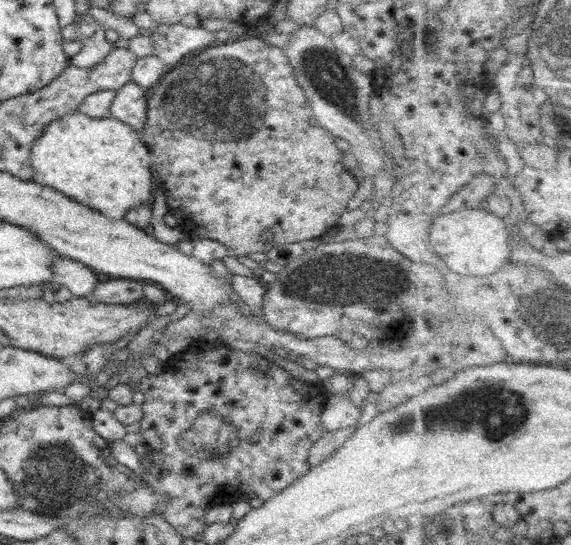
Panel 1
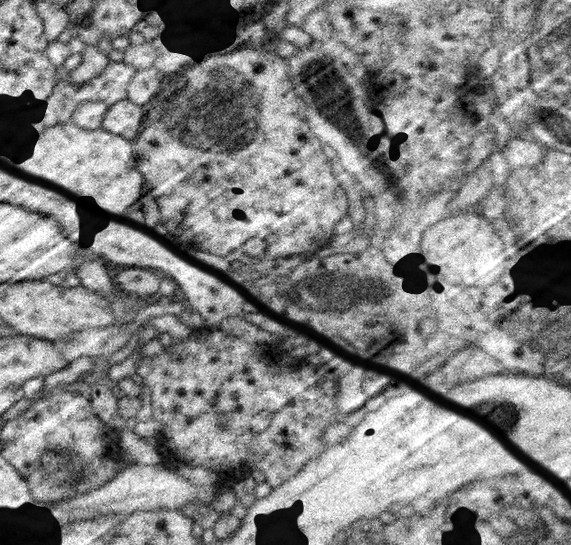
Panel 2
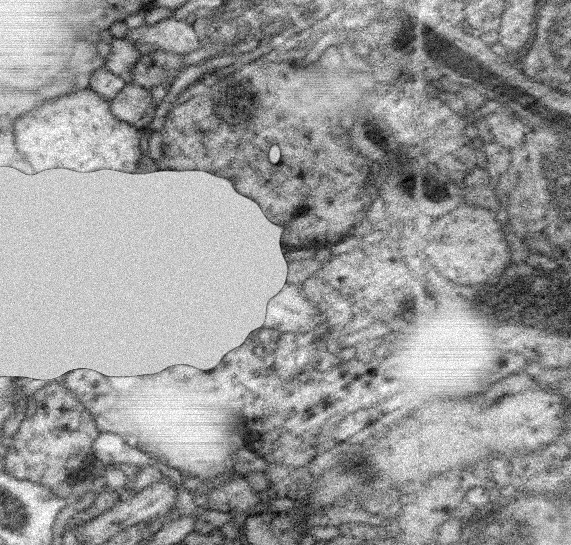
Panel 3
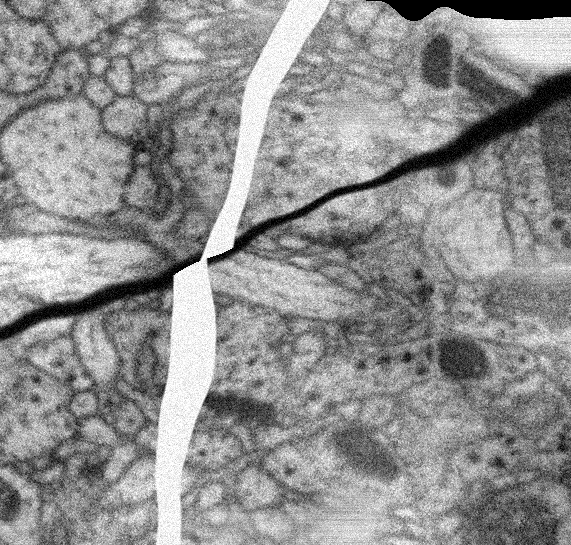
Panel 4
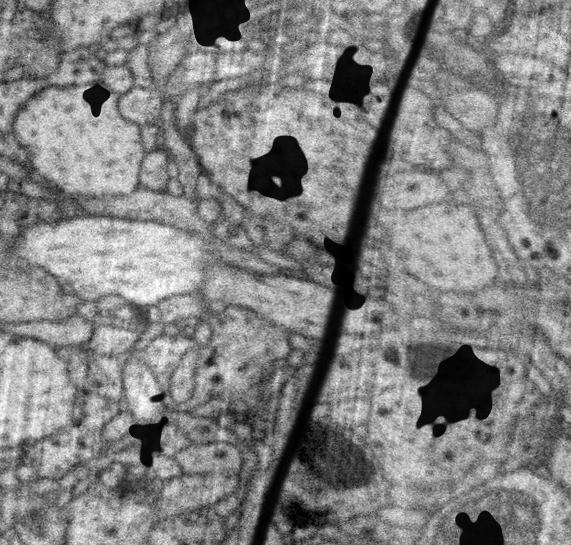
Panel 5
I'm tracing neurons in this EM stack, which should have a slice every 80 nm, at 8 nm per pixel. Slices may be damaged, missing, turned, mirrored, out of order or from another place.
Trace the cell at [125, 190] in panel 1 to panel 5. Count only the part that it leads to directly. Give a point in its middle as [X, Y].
[74, 137]

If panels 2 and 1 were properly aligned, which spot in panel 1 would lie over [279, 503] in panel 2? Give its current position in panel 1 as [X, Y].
[271, 515]

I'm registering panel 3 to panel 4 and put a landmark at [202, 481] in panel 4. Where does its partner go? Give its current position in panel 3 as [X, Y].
[195, 490]

